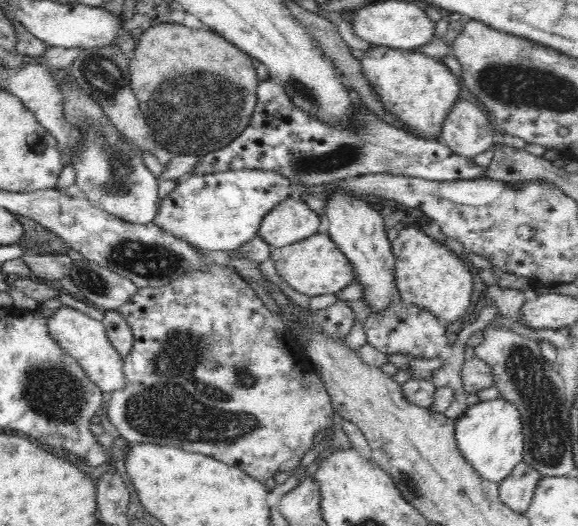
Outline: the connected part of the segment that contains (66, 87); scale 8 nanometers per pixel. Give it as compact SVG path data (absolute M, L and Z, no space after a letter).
M52 69L57 76L64 100L64 117L70 126L79 126L85 132L86 146L77 157L72 157L76 172L75 183L84 192L94 206L103 208L106 212L132 224L148 224L153 222L158 212L158 183L154 174L146 167L142 157L134 153L128 141L122 140L122 134L102 108L95 102L75 80L68 79L64 69Z

